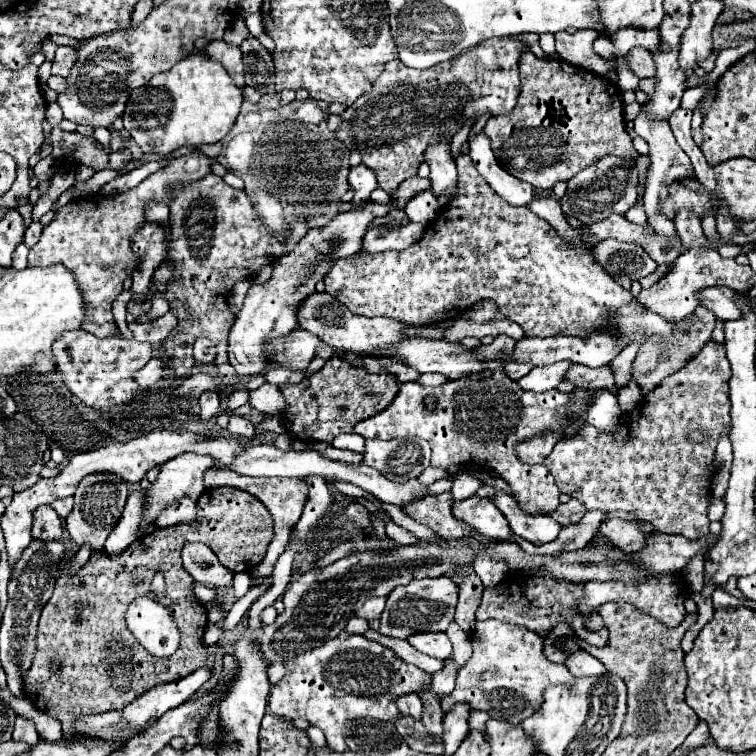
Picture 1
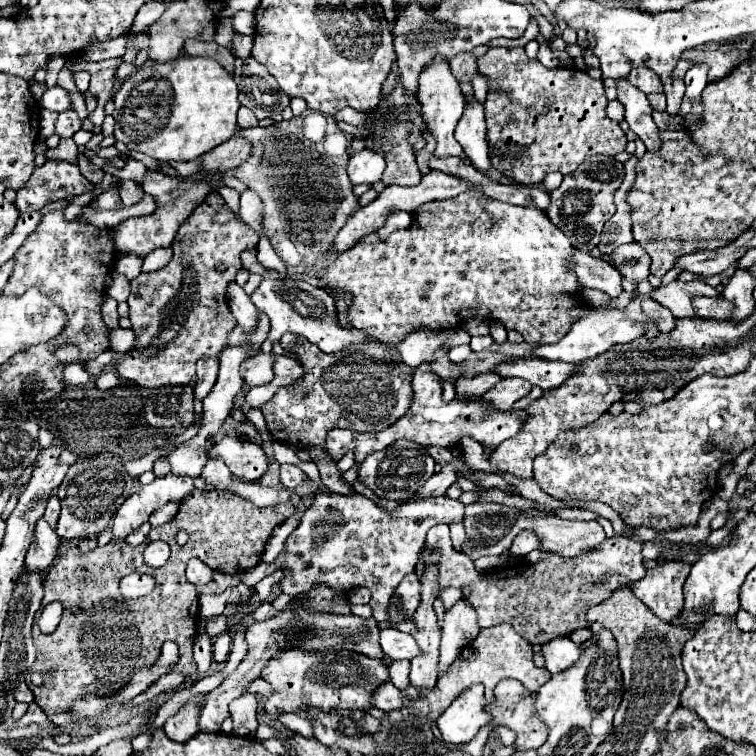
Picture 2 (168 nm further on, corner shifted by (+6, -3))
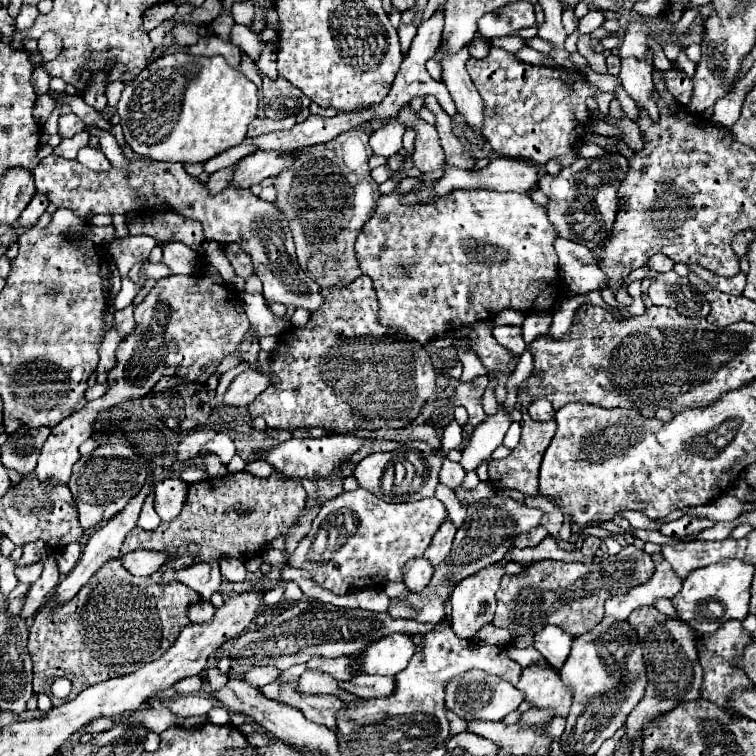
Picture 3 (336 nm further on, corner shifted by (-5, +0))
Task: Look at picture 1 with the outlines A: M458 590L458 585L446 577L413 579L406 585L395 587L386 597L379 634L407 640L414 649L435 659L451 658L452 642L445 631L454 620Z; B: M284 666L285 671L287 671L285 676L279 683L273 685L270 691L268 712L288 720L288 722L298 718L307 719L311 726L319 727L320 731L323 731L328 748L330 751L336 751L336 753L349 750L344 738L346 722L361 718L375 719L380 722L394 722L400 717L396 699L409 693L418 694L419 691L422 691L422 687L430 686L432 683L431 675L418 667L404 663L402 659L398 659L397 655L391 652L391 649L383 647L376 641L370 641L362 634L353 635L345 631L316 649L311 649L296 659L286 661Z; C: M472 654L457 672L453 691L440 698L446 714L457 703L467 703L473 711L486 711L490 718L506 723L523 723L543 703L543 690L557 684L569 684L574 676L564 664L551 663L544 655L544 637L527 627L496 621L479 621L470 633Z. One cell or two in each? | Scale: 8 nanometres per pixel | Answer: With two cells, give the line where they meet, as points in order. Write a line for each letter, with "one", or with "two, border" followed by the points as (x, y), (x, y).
A: two, border (444, 632), (422, 631), (413, 633), (405, 639)
B: one
C: one

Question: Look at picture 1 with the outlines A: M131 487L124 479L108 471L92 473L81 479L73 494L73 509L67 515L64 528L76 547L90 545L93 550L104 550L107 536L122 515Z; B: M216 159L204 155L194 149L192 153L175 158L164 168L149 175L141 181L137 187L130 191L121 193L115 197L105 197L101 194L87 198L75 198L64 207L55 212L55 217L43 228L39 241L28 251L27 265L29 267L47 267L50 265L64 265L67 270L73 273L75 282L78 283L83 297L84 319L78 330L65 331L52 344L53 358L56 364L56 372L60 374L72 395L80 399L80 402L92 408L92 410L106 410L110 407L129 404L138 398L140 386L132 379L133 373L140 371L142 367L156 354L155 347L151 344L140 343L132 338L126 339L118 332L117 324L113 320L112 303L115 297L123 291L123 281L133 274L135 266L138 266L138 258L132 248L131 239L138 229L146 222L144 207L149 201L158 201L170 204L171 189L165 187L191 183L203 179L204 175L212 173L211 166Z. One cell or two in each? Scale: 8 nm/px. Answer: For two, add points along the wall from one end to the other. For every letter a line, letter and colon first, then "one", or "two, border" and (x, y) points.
A: one
B: two, border (80, 328), (99, 337), (105, 337), (117, 332)

